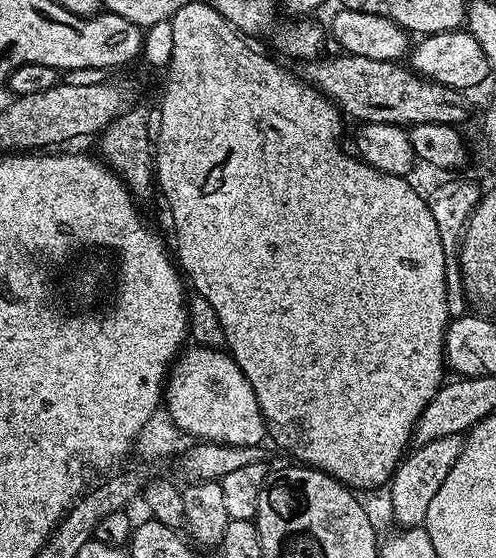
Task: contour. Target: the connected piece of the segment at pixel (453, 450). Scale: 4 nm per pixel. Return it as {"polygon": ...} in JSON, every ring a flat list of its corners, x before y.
{"polygon":[[457,434,441,436,430,443,415,445,398,463,394,476,388,483,388,491,390,490,390,510,399,527,409,528,425,523,428,504,432,504,432,496,436,496,448,472,452,472,452,464,456,464,456,456,460,456,462,451,462,443,463,439]]}

